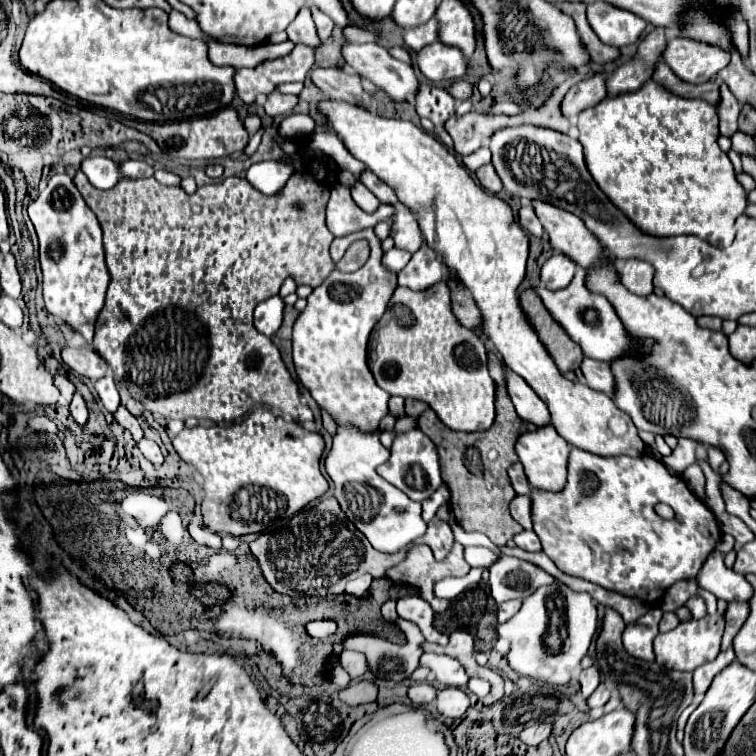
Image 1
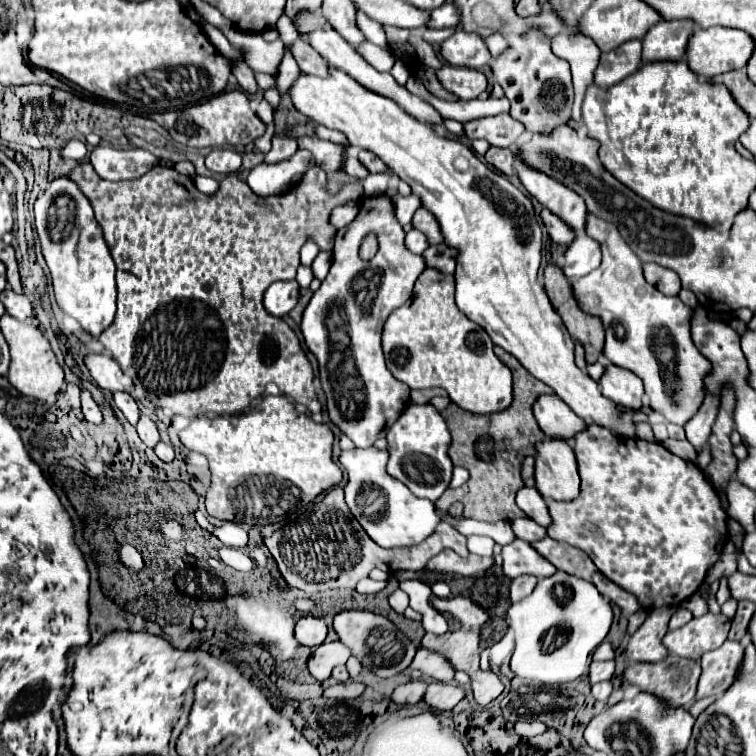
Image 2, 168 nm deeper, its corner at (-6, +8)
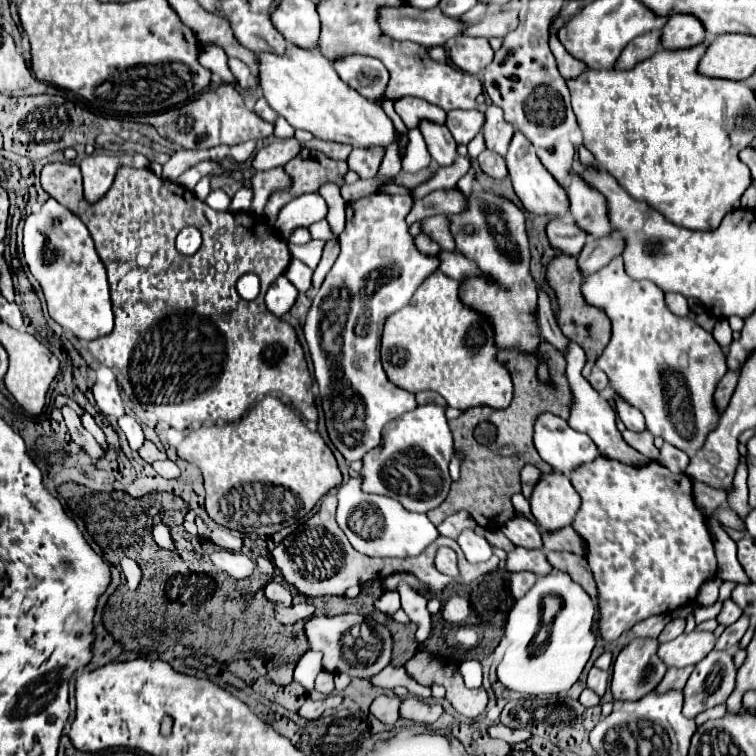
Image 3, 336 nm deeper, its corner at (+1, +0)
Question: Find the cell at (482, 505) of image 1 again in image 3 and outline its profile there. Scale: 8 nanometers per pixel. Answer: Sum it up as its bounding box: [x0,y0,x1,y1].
[428,344,572,528]

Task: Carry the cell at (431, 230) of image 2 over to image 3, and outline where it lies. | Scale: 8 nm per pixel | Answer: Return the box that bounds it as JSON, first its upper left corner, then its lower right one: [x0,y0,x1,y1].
[420,216,454,250]

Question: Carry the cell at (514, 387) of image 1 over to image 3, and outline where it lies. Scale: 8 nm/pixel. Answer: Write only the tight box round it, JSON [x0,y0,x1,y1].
[534,412,598,474]

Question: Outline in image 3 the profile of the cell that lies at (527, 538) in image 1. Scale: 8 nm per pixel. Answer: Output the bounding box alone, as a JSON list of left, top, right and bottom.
[502,518,542,548]

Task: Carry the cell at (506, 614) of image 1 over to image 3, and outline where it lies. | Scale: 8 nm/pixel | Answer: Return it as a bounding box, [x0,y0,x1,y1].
[510,572,536,600]

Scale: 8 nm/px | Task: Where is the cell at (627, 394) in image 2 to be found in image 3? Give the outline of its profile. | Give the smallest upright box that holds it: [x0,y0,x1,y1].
[614,394,644,430]

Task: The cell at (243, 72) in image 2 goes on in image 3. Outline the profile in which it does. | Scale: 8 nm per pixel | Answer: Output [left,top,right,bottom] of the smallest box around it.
[200,44,238,86]

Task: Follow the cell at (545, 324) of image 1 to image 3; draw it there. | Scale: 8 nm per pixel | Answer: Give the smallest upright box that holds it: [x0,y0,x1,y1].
[546,254,610,378]

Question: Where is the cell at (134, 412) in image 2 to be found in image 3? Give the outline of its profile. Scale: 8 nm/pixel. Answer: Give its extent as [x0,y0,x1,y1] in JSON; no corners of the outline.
[118,414,144,450]

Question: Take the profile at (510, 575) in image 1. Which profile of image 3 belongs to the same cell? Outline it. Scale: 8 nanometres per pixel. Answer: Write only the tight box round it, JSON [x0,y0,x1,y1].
[506,548,552,576]

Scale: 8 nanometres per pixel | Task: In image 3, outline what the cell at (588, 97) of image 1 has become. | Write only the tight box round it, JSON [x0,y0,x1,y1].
[614,32,660,70]

